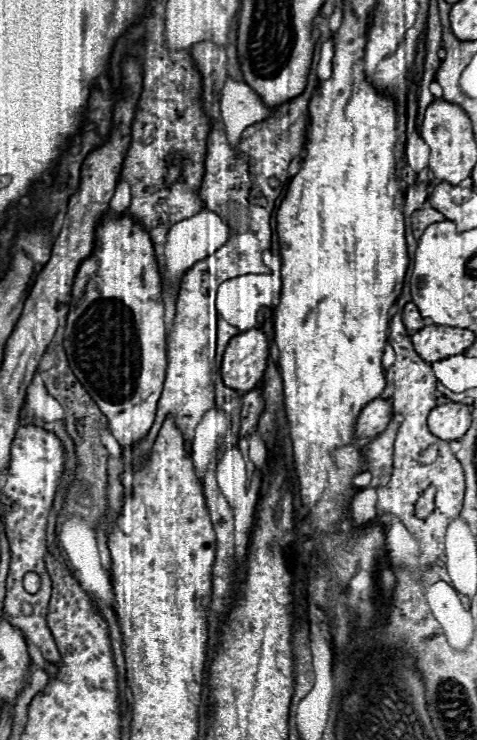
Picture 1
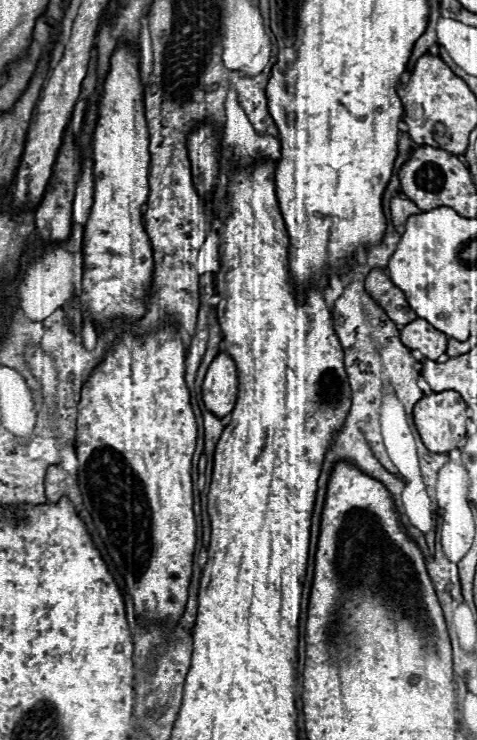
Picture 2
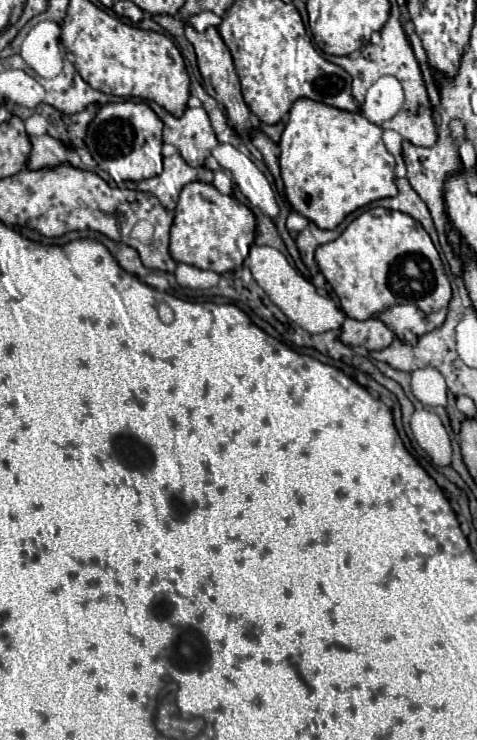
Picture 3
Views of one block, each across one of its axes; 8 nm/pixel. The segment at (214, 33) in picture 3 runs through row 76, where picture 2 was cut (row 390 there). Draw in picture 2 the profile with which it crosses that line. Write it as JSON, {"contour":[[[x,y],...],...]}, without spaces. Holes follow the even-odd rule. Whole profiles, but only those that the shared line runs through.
{"contour":[[[220,352],[210,364],[202,384],[202,398],[214,416],[222,418],[234,410],[238,398],[238,372],[228,352]]]}

